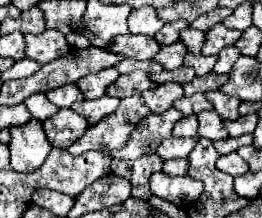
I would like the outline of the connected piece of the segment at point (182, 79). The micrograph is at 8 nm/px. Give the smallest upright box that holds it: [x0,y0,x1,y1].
[149,66,195,84]

